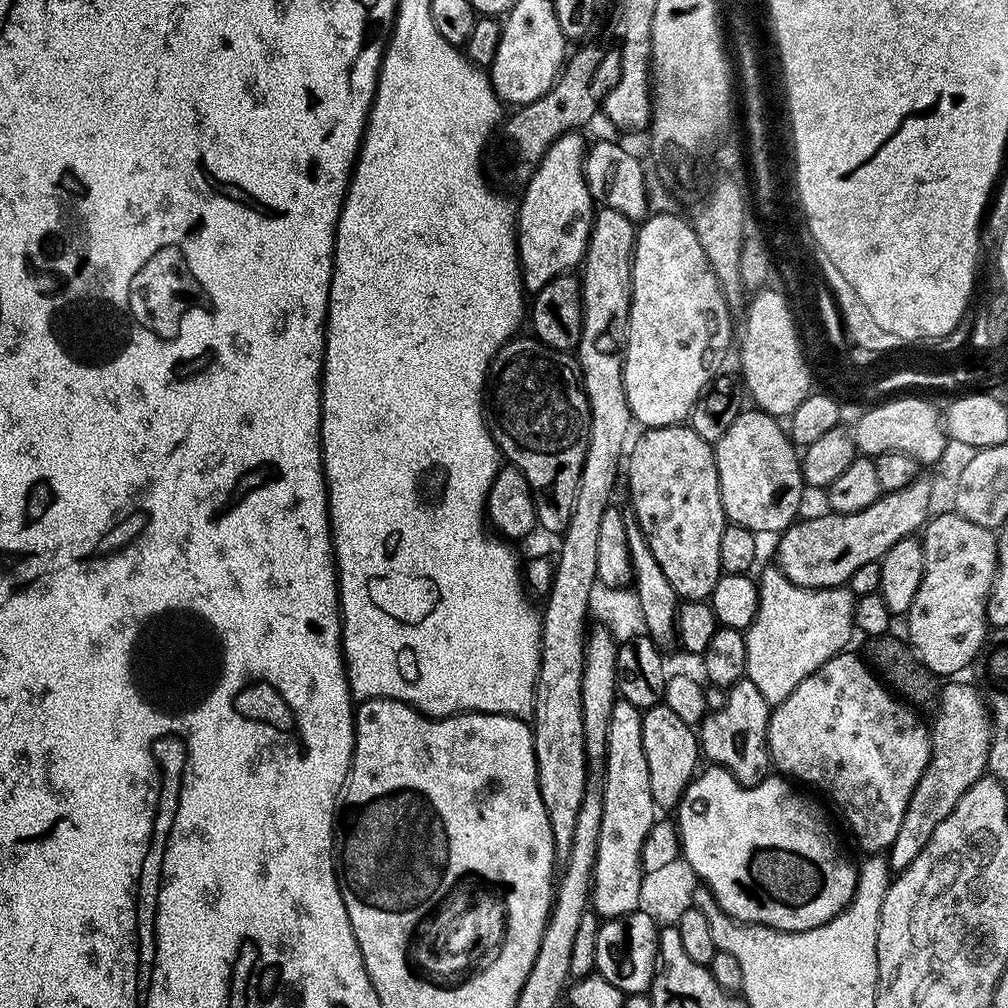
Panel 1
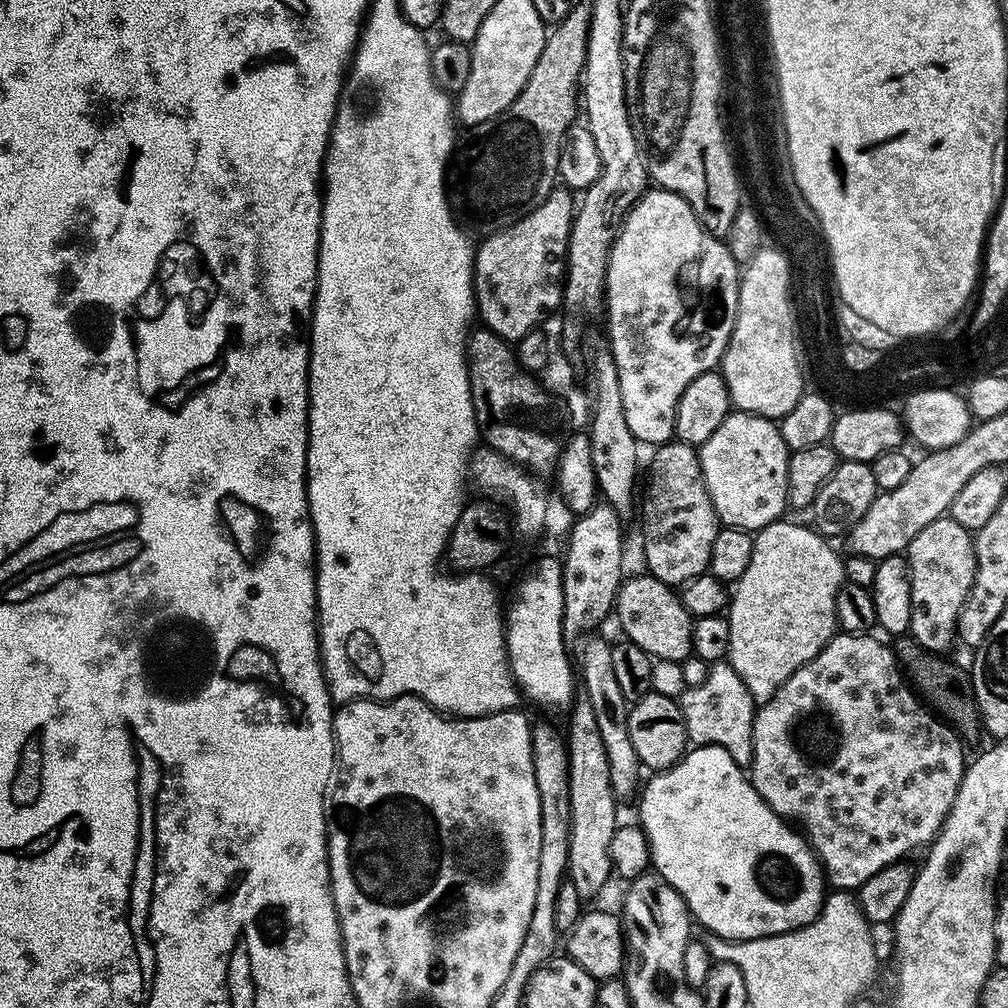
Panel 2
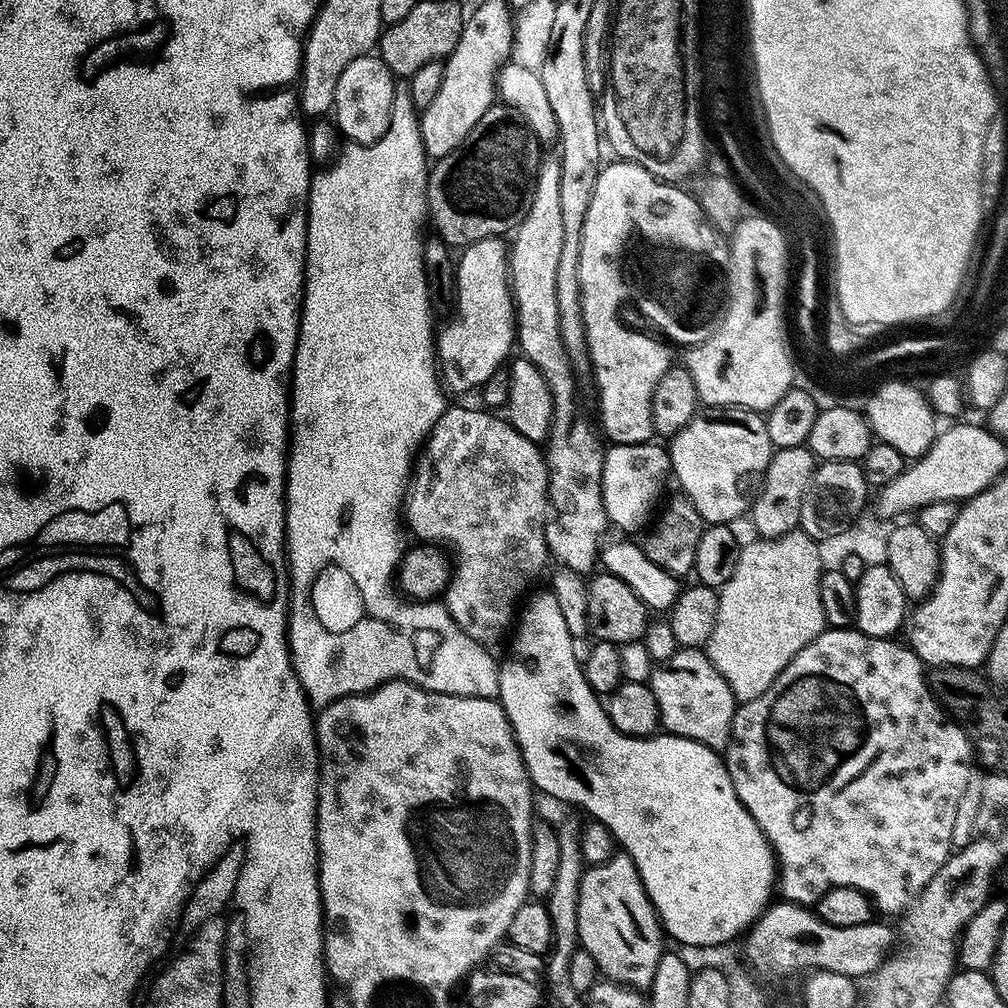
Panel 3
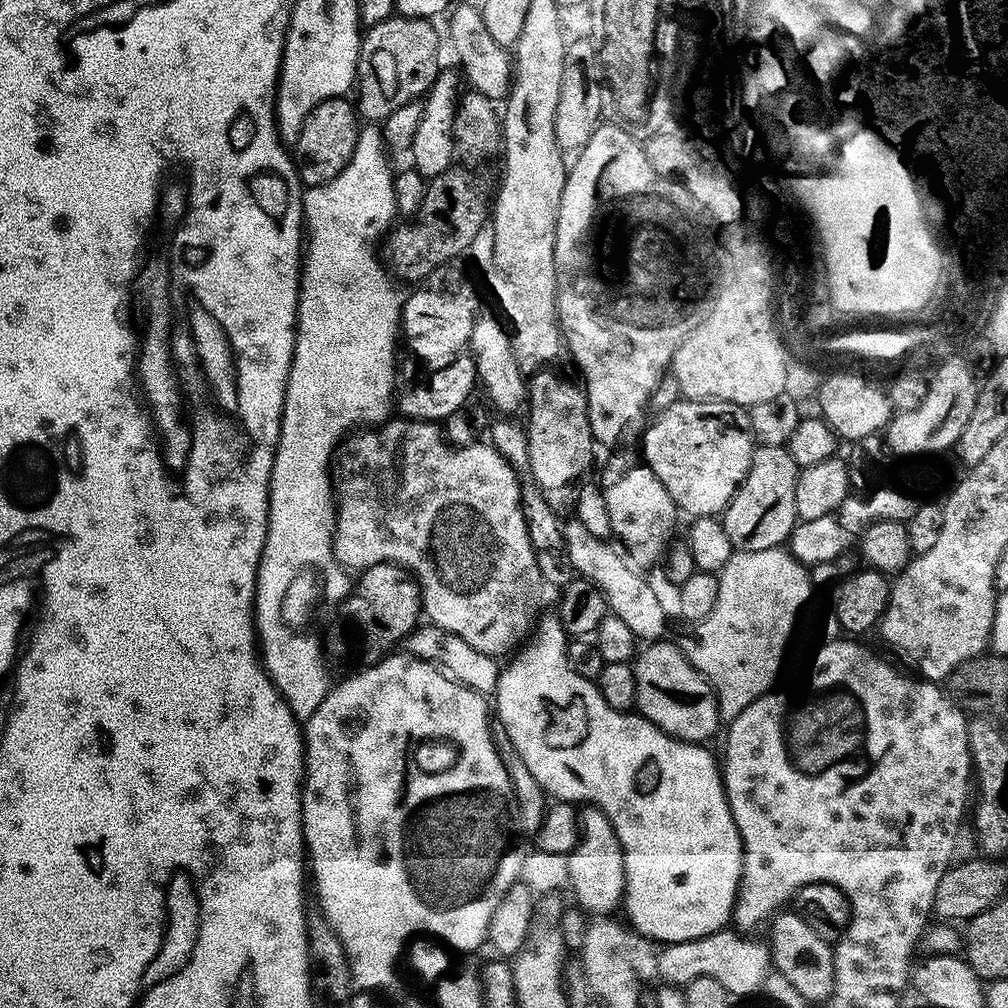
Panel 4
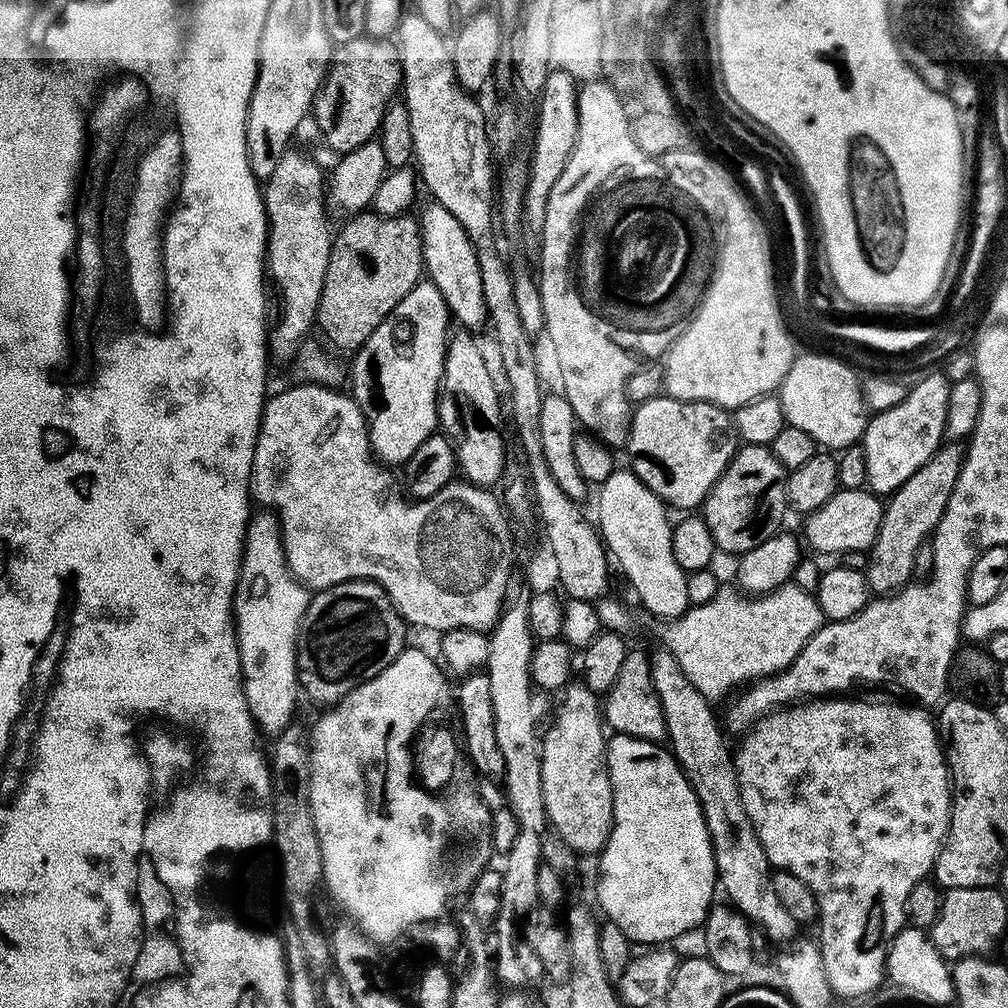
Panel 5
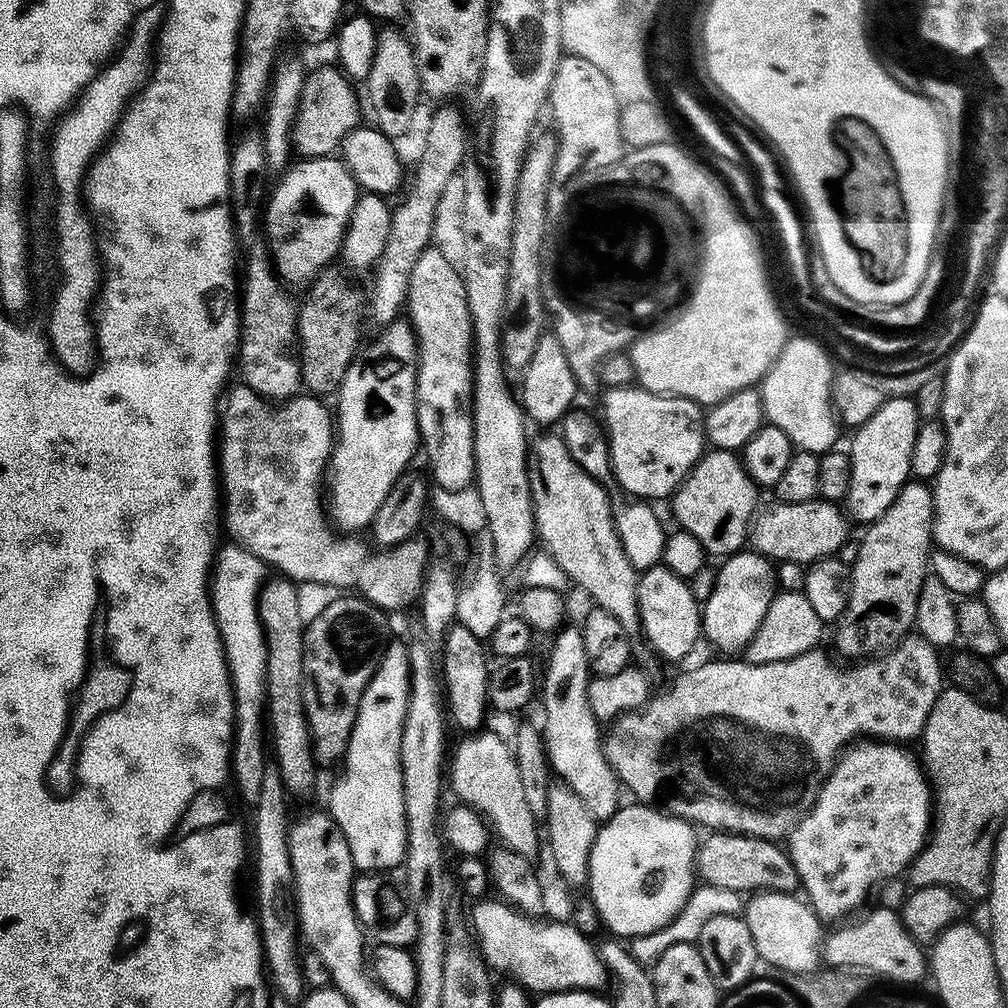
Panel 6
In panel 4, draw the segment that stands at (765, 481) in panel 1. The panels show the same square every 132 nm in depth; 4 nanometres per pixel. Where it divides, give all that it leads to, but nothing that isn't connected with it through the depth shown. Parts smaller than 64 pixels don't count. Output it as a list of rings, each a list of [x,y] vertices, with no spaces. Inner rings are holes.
[[[680,399],[674,406],[659,413],[644,429],[642,458],[654,470],[658,482],[666,486],[670,498],[681,513],[689,512],[689,517],[719,517],[734,498],[736,491],[746,478],[758,447],[752,432],[752,417],[743,404],[731,404],[725,400]]]

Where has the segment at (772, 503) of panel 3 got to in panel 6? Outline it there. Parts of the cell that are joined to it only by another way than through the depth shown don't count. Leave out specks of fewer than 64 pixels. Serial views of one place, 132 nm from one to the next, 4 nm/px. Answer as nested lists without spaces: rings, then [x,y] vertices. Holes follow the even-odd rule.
[[[712,448],[688,471],[688,477],[672,493],[670,503],[680,523],[677,525],[694,534],[709,557],[727,558],[745,547],[750,525],[758,511],[756,492],[758,485],[748,477],[743,459],[736,452]]]

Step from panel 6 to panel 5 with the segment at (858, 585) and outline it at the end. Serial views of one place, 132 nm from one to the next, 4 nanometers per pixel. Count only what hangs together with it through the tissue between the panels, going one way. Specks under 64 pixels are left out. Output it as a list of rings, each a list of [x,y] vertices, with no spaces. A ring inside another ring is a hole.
[[[945,443],[887,497],[880,533],[871,546],[866,569],[868,586],[873,593],[891,594],[913,579],[915,554],[926,538],[935,533],[946,510],[946,502],[950,494],[954,494],[954,482],[958,482],[958,474],[964,465],[964,453],[965,449],[959,443]]]

